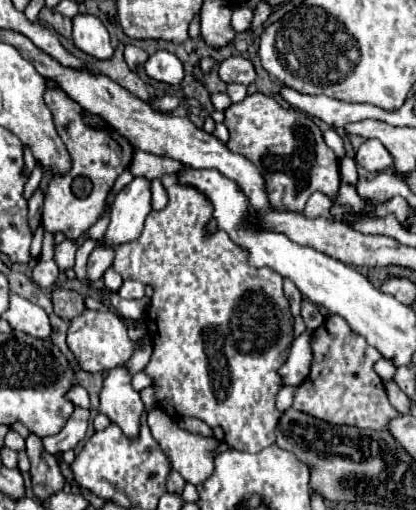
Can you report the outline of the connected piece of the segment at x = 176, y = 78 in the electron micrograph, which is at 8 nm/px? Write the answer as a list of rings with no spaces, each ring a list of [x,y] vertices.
[[[159,50],[149,56],[149,60],[145,62],[145,72],[153,80],[165,84],[179,84],[183,80],[183,64],[175,54],[165,50]]]

